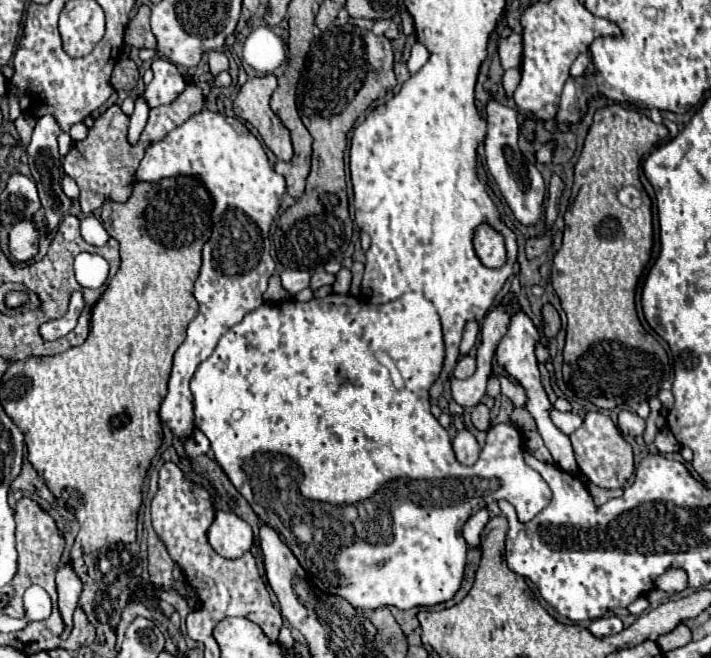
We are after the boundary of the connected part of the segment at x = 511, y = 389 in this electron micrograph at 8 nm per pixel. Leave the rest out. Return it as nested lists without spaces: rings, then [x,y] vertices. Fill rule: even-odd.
[[[500,376],[500,382],[502,382],[502,394],[508,396],[514,406],[524,408],[526,402],[528,402],[526,390],[524,390],[520,384],[516,384],[516,382],[512,382],[510,378],[506,378],[506,376]]]

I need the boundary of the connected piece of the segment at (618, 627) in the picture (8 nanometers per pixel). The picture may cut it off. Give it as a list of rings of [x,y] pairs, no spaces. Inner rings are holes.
[[[604,616],[604,618],[598,618],[594,620],[588,630],[596,636],[596,638],[602,638],[602,636],[610,636],[610,634],[618,634],[622,632],[622,620],[616,618],[616,616]]]

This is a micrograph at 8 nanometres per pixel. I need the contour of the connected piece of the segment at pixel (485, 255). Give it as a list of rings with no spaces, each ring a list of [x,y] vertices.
[[[480,226],[474,238],[474,248],[480,260],[490,268],[498,268],[506,262],[506,250],[504,250],[502,238],[490,226]]]

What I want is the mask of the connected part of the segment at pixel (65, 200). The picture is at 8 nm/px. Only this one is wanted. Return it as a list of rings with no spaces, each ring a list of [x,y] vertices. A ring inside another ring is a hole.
[[[44,116],[38,120],[34,134],[32,134],[32,142],[28,146],[28,162],[30,162],[30,174],[38,186],[38,194],[40,194],[40,202],[42,202],[42,210],[44,210],[44,220],[46,220],[46,234],[56,230],[56,220],[62,220],[62,216],[70,210],[70,198],[62,192],[60,186],[60,178],[62,178],[62,162],[60,162],[60,154],[58,154],[58,134],[60,134],[60,126],[56,126],[56,120],[52,116]]]

